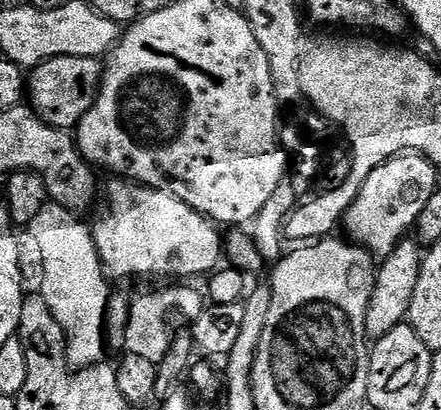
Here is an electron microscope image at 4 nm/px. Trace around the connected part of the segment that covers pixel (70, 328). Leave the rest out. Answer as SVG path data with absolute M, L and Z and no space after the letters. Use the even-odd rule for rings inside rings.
M49 204L41 208L37 220L33 220L29 227L29 234L39 249L39 262L43 265L41 297L63 329L67 361L75 368L86 368L104 361L104 318L109 299L109 280L99 265L93 230L83 221L71 210Z

